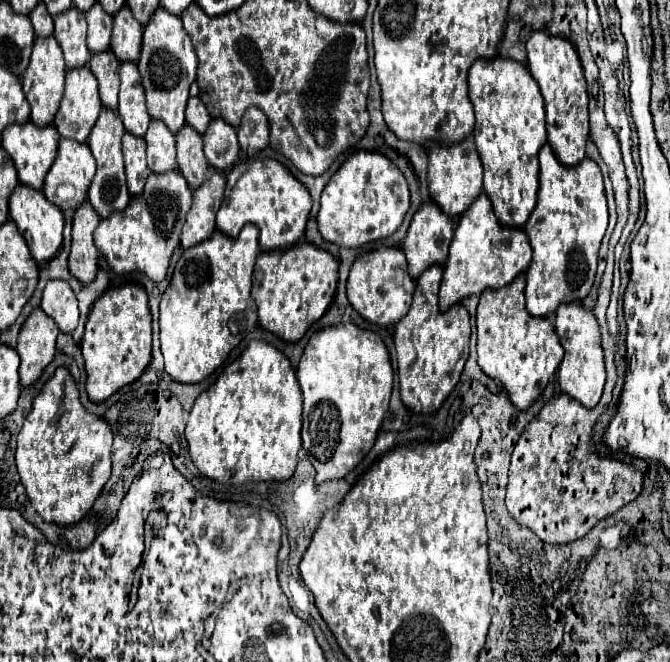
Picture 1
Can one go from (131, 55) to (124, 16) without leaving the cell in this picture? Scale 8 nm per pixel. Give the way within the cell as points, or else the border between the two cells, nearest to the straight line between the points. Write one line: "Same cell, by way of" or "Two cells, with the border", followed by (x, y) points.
Same cell, by way of (130, 19)

